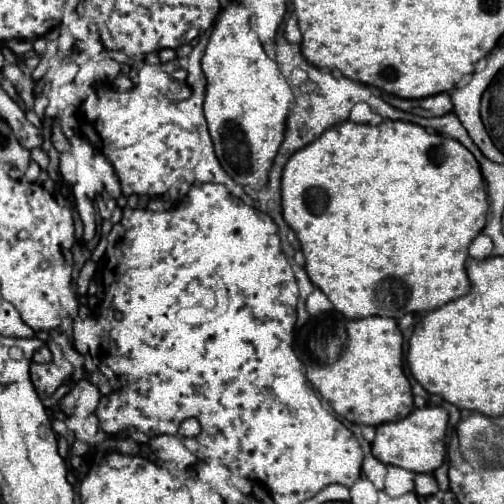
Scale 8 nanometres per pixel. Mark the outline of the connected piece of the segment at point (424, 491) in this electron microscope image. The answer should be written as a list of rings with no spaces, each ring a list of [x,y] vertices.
[[[421,472],[421,474],[415,474],[415,492],[419,496],[431,496],[439,490],[439,484],[435,480],[433,474],[427,474],[427,472]]]

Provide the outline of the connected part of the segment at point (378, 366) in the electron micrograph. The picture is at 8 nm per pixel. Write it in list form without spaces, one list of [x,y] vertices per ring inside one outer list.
[[[337,310],[321,312],[297,328],[295,350],[309,364],[307,380],[349,422],[377,426],[399,420],[415,408],[403,370],[403,336],[393,318],[367,316],[349,320]]]

